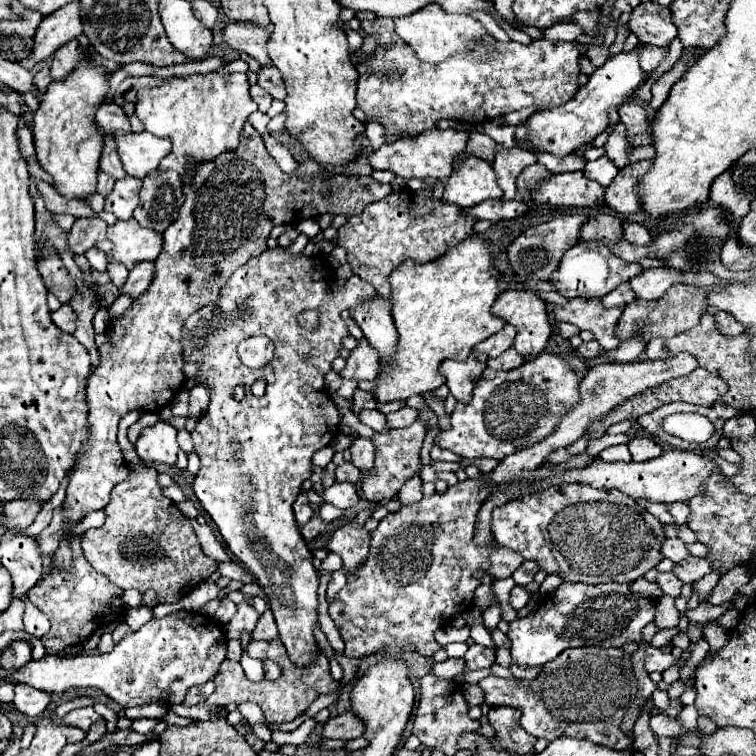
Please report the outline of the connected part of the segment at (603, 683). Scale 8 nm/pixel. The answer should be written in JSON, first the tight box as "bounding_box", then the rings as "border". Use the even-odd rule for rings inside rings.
{"bounding_box":[479,647,637,749],"border":[[[623,647],[565,649],[557,659],[543,665],[543,671],[535,681],[485,677],[479,681],[479,687],[485,693],[485,705],[521,709],[521,727],[533,737],[543,737],[547,741],[561,735],[581,737],[615,749],[629,749],[633,743],[621,729],[621,721],[637,699],[637,679],[633,675],[631,657]]]}

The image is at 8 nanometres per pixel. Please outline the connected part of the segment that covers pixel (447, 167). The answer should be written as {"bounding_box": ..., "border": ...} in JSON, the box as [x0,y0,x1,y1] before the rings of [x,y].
{"bounding_box":[369,129,469,179],"border":[[[431,129],[425,131],[417,137],[403,137],[393,143],[383,143],[377,151],[369,155],[371,167],[381,169],[381,171],[391,171],[399,177],[411,179],[411,177],[435,177],[435,179],[445,179],[451,175],[451,163],[453,159],[465,151],[469,135],[455,131],[455,129]]]}

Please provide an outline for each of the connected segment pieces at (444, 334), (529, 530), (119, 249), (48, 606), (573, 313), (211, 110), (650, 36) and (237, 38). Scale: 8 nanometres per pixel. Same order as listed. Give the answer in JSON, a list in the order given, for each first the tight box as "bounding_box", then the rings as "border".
[{"bounding_box":[373,235,505,401],"border":[[[473,235],[461,245],[449,249],[437,261],[417,265],[403,261],[389,275],[393,295],[393,321],[399,331],[399,345],[395,353],[395,371],[383,381],[377,381],[373,397],[377,401],[397,401],[411,395],[423,395],[445,383],[439,373],[443,359],[465,359],[471,349],[501,331],[505,321],[493,317],[493,303],[499,297],[499,281],[493,277],[493,253],[481,235]]]},{"bounding_box":[491,483,665,585],"border":[[[565,483],[565,485],[553,485],[553,487],[547,487],[543,489],[541,493],[531,493],[531,495],[525,495],[521,499],[513,499],[509,501],[507,505],[501,505],[501,507],[495,507],[493,509],[493,517],[491,517],[491,531],[493,531],[493,537],[497,541],[499,547],[505,547],[505,549],[511,549],[515,553],[519,553],[523,559],[527,561],[535,561],[539,565],[541,571],[545,571],[547,575],[551,573],[557,573],[563,581],[571,581],[571,583],[587,583],[587,585],[597,585],[597,583],[607,583],[607,581],[617,581],[617,583],[631,583],[635,581],[637,577],[643,577],[649,569],[653,569],[663,557],[661,557],[661,545],[665,541],[665,533],[663,533],[663,525],[653,517],[649,515],[645,509],[641,509],[641,505],[637,505],[637,501],[625,493],[621,493],[619,489],[595,489],[591,485],[585,485],[585,483]]]},{"bounding_box":[107,219,161,269],"border":[[[135,219],[117,221],[107,229],[107,239],[113,243],[113,257],[127,269],[141,261],[155,261],[161,253],[161,235],[149,227],[141,227]]]},{"bounding_box":[27,535,123,653],"border":[[[79,535],[69,539],[69,547],[73,549],[73,569],[65,573],[65,569],[57,569],[57,565],[53,565],[51,571],[27,593],[31,603],[51,621],[49,633],[43,635],[47,653],[57,653],[59,649],[87,641],[99,627],[119,619],[119,609],[123,609],[123,591],[89,565],[81,549]]]},{"bounding_box":[553,299,623,351],"border":[[[571,299],[567,307],[553,307],[553,313],[557,321],[573,323],[579,329],[591,331],[605,351],[619,347],[621,339],[615,333],[615,329],[617,329],[617,321],[621,319],[623,307],[605,309],[599,299],[589,299],[589,301]]]},{"bounding_box":[135,73,257,183],"border":[[[207,73],[163,79],[163,85],[141,91],[135,107],[135,115],[149,133],[171,137],[173,149],[159,165],[161,169],[175,169],[183,177],[183,183],[189,183],[185,157],[211,161],[225,149],[235,149],[239,145],[239,131],[253,111],[257,111],[257,103],[249,95],[245,73]]]},{"bounding_box":[629,1,677,47],"border":[[[655,1],[641,3],[631,11],[629,29],[637,35],[639,43],[655,47],[667,47],[677,35],[677,27],[671,21],[671,11]]]},{"bounding_box":[223,23,273,65],"border":[[[229,23],[223,29],[223,39],[233,51],[249,53],[261,65],[273,65],[269,61],[269,55],[265,53],[265,45],[269,37],[271,35],[265,27],[259,27],[253,23]]]}]

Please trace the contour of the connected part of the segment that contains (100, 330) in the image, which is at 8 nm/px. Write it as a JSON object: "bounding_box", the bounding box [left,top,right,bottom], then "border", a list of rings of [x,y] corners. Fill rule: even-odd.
{"bounding_box":[93,308,109,335],"border":[[[100,308],[93,319],[93,329],[97,335],[105,335],[109,324],[109,312]]]}

